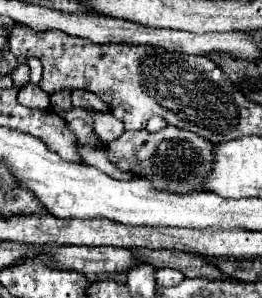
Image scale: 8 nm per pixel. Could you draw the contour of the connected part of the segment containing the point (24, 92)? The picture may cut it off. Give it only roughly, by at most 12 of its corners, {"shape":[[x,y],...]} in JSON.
{"shape":[[28,83],[18,101],[30,109],[50,107],[50,95]]}

